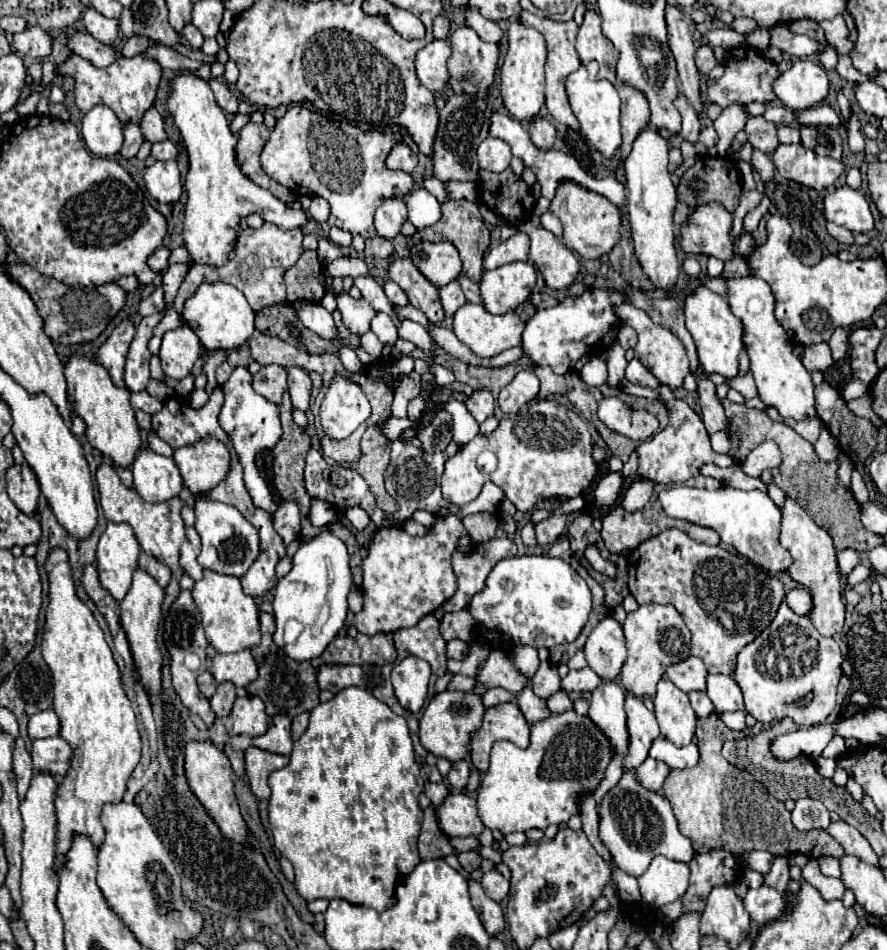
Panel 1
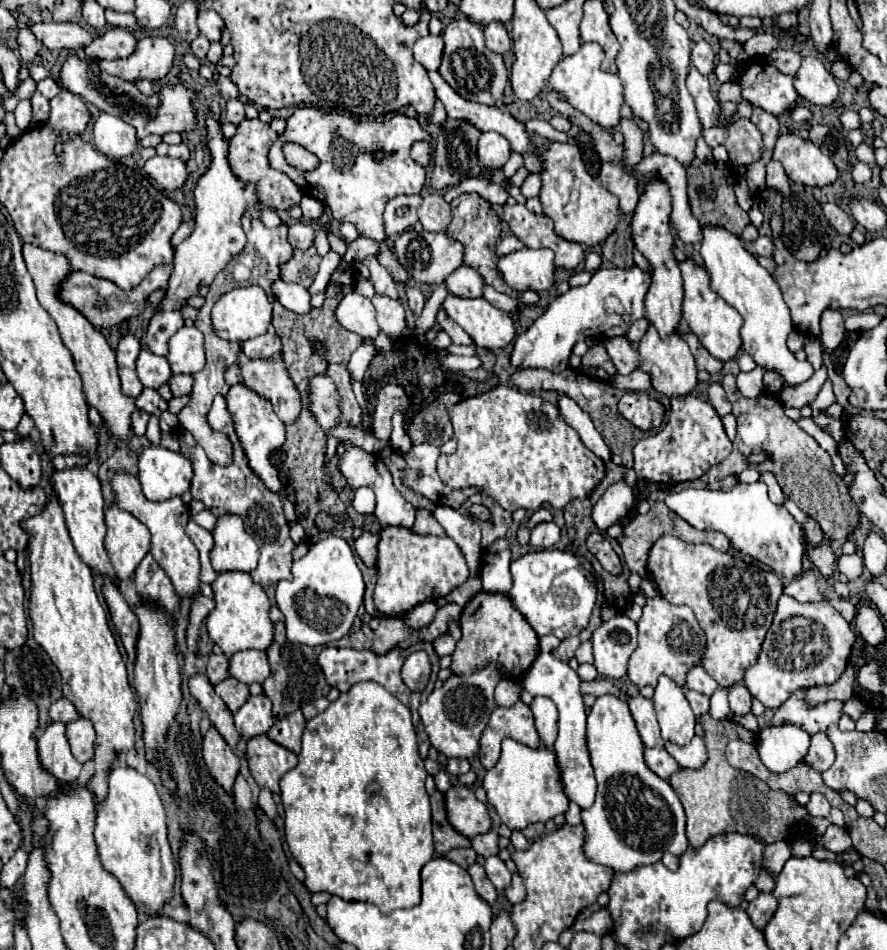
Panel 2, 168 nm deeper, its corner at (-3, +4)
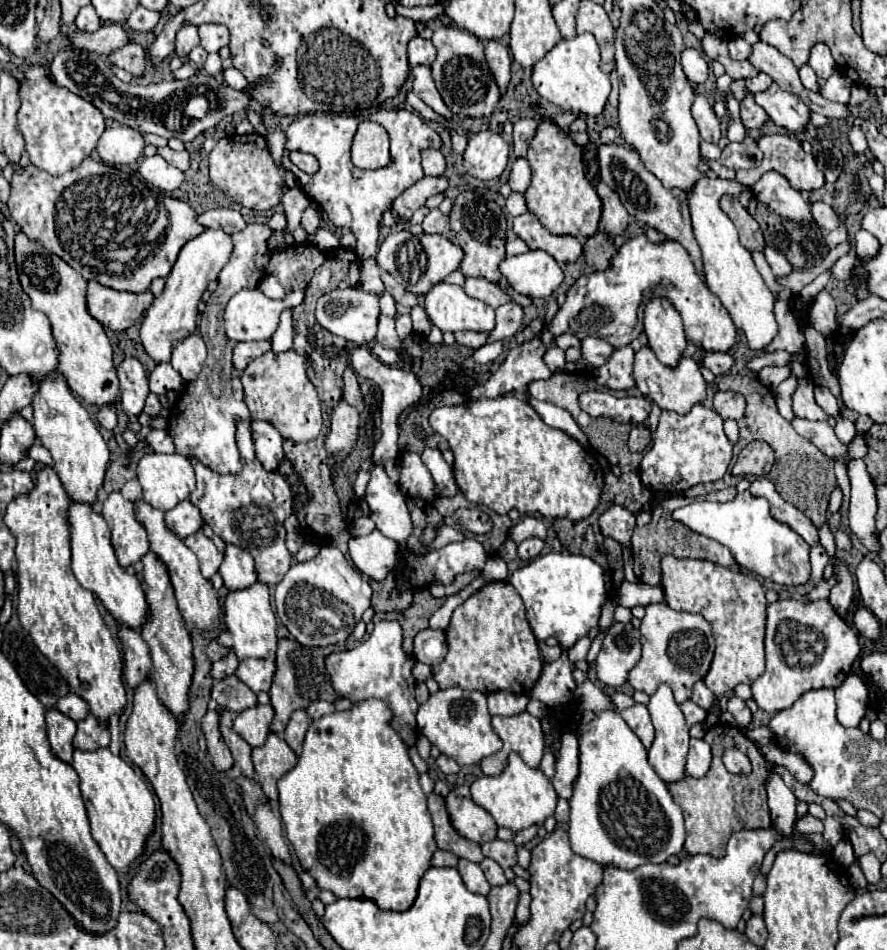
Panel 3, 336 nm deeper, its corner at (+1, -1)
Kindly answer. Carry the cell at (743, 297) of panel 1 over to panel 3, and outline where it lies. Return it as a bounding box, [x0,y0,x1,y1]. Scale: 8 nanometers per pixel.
[688,179,778,351]

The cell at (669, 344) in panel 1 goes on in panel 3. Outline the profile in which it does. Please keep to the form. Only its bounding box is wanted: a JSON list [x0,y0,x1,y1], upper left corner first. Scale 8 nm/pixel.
[634,347,706,415]

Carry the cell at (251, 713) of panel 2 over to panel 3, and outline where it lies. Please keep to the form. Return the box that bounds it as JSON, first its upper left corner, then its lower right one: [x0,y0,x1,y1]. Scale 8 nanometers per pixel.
[234,705,274,747]

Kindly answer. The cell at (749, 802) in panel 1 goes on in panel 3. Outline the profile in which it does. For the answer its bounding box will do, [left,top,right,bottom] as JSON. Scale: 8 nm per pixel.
[668,723,772,857]

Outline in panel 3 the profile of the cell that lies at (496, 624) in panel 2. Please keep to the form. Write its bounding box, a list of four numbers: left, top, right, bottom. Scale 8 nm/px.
[432,581,542,695]

